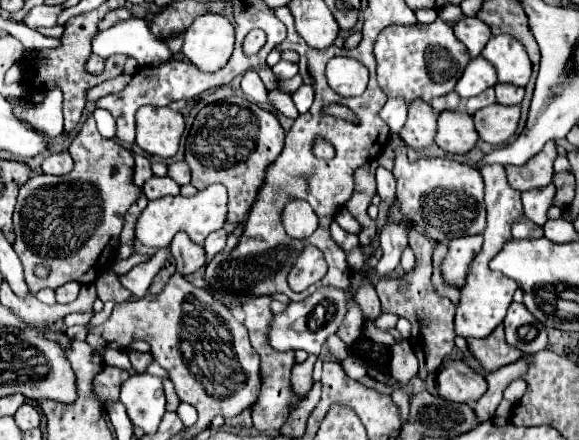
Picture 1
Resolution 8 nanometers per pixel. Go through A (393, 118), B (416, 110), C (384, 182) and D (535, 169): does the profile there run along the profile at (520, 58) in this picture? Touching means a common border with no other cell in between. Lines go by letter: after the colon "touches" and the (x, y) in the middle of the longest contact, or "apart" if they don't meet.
A: apart
B: apart
C: apart
D: apart

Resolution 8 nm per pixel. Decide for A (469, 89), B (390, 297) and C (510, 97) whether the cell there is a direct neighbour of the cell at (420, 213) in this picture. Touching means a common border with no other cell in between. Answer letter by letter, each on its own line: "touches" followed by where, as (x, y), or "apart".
A: apart
B: touches (402, 212)
C: apart

